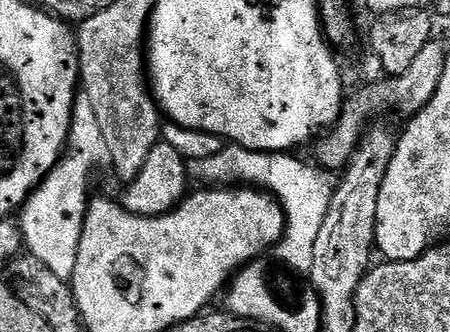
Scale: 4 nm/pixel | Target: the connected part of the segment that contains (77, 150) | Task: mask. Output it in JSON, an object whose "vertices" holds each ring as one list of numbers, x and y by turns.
{"vertices":[[82,92,77,93,72,109,72,131,68,133,68,144,64,147,64,153,60,155,60,161,54,169,33,190,18,214,20,236,27,253,42,260,42,264,46,264,46,268,50,268,54,276,71,279,85,212,90,201,90,178,94,170,106,170,111,165,110,152,90,98]]}

